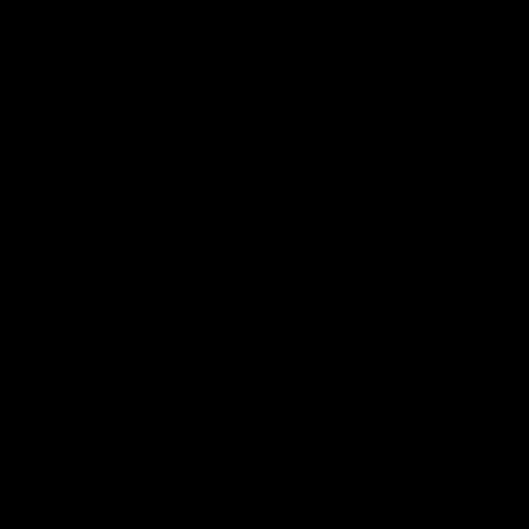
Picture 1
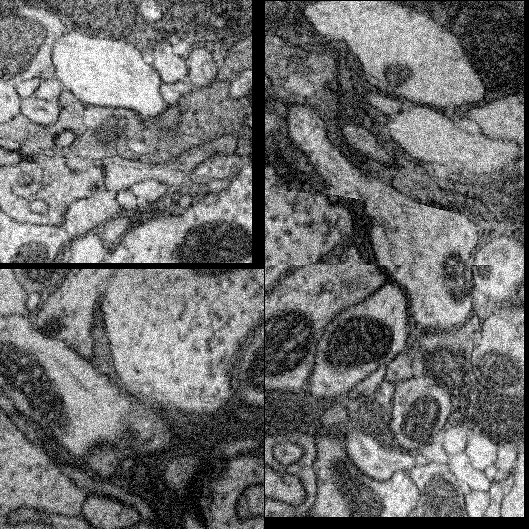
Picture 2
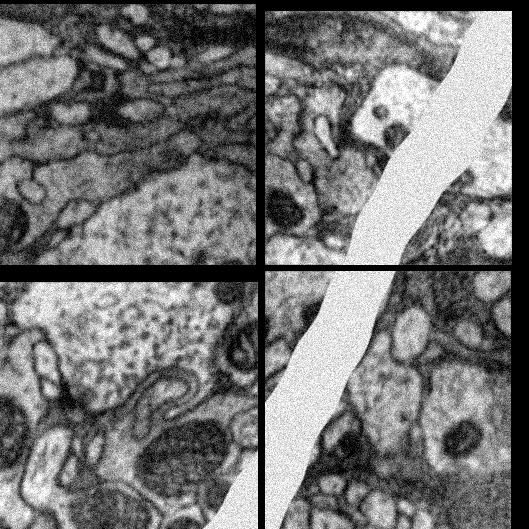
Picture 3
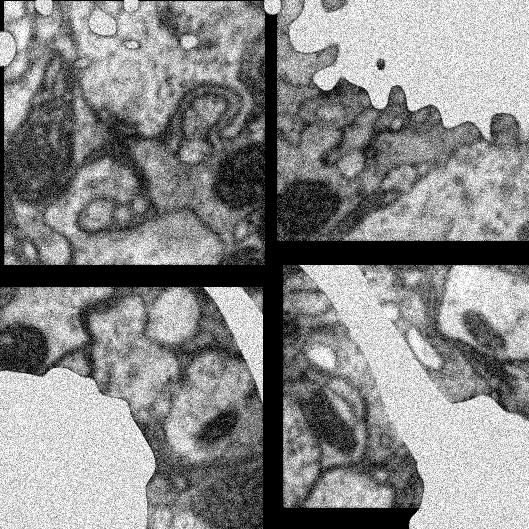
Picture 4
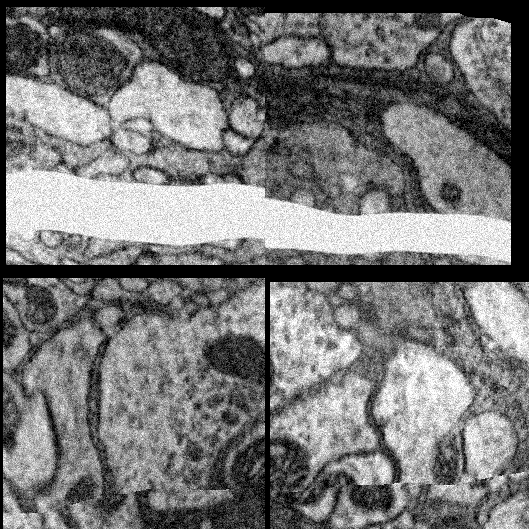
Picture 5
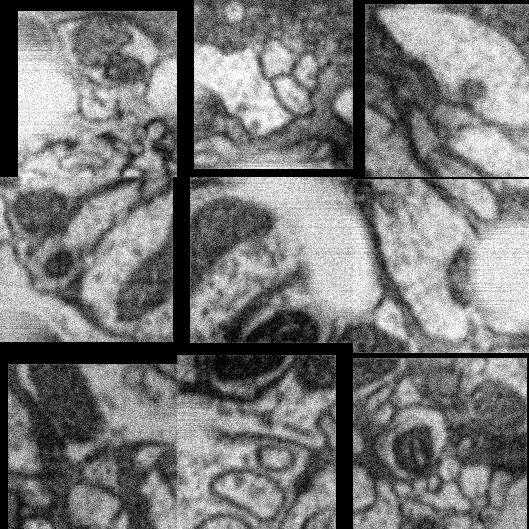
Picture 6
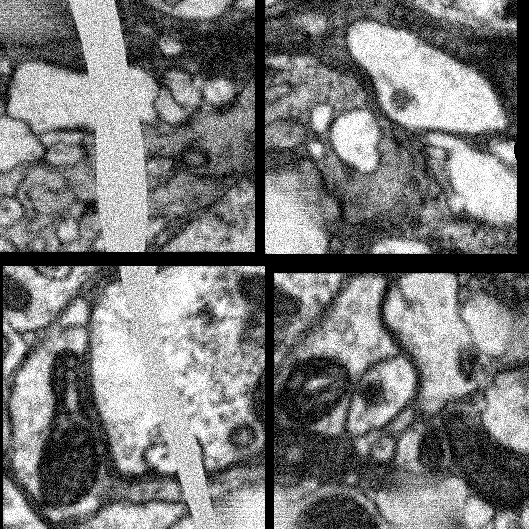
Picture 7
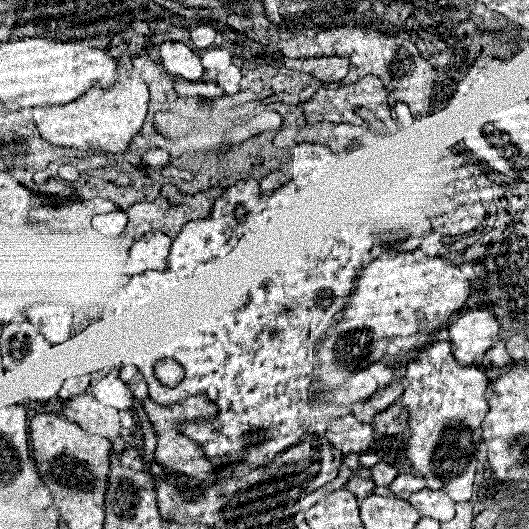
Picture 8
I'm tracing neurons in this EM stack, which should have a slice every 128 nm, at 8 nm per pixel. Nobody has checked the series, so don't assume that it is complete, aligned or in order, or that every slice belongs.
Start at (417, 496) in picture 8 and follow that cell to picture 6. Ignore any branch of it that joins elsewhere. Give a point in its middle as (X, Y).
(474, 479)

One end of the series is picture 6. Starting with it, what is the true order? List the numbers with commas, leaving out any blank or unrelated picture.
6, 2, 5, 7, 4, 3, 8

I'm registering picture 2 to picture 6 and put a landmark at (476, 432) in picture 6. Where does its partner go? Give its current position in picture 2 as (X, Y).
(484, 401)

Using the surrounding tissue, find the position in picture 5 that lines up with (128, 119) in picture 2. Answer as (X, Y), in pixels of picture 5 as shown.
(201, 169)

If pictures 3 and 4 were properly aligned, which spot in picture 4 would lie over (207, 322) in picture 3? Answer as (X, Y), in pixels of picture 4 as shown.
(244, 30)

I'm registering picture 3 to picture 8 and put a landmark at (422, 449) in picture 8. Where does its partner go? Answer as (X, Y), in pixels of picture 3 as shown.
(363, 455)

